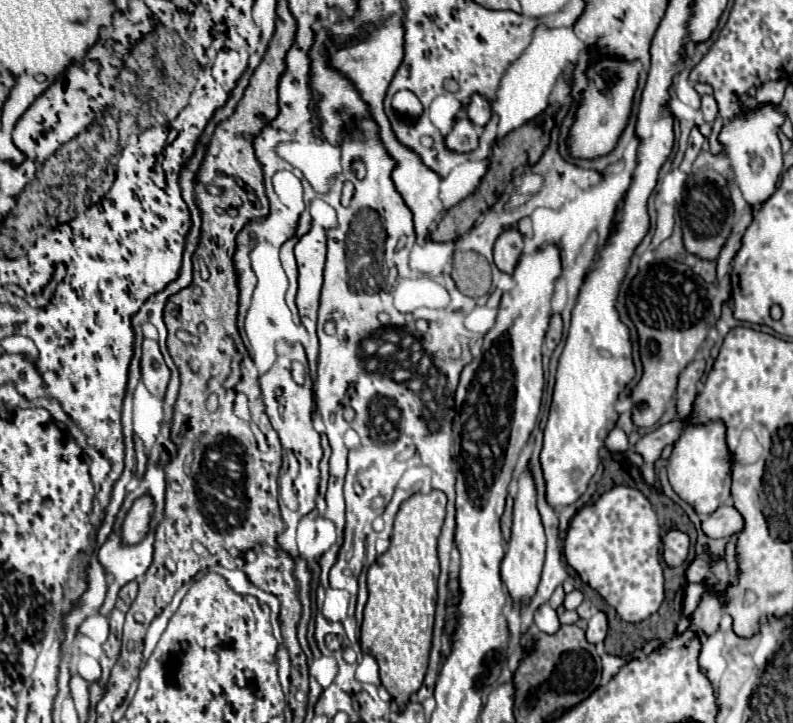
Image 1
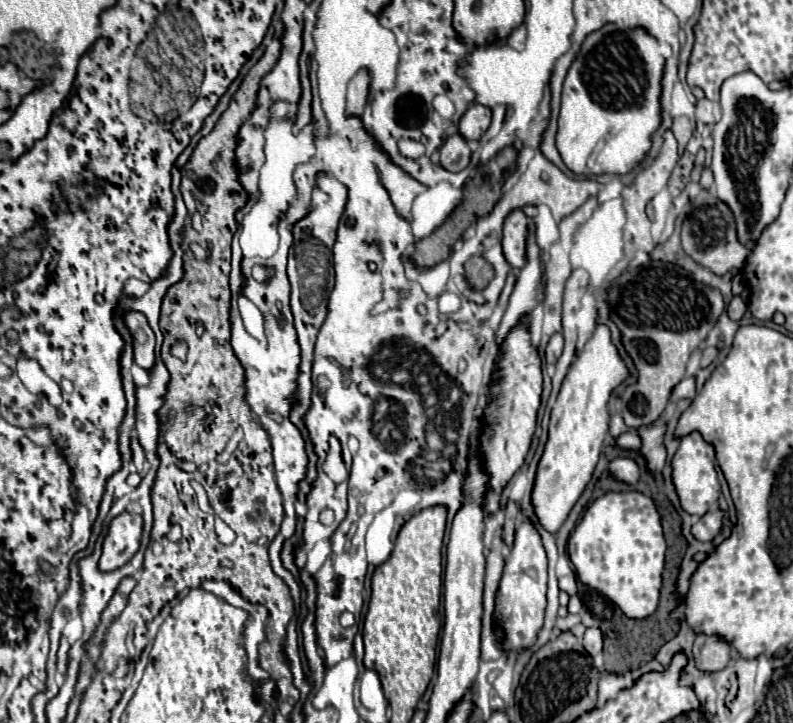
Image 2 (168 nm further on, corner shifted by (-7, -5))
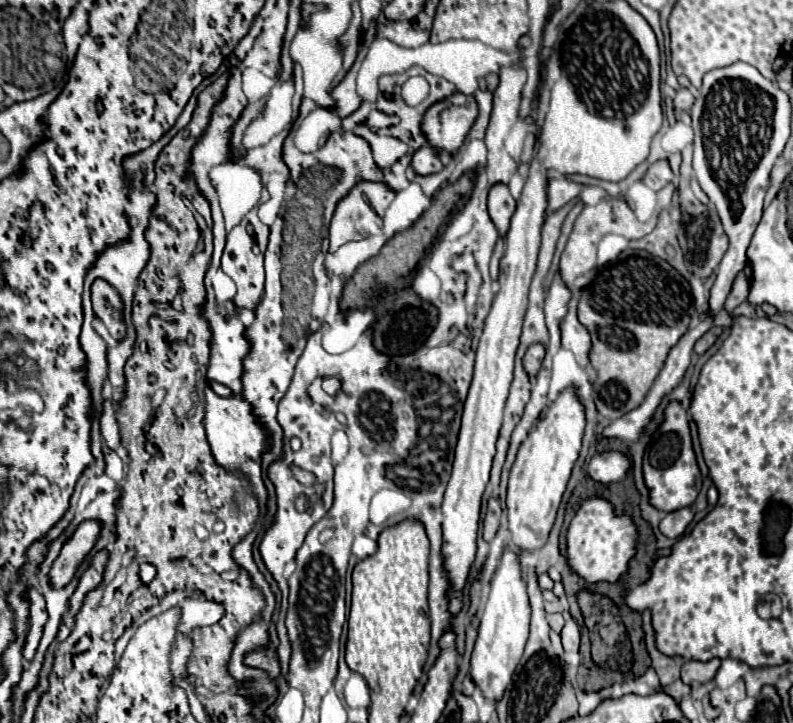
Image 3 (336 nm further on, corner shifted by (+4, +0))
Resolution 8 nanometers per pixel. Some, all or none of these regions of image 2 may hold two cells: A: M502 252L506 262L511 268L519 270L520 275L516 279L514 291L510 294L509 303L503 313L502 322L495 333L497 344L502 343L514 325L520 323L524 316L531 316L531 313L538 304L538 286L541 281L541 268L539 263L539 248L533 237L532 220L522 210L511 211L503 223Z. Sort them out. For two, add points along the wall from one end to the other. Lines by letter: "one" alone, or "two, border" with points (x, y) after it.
A: two, border (531, 222), (528, 225), (525, 248), (526, 259), (519, 270)

